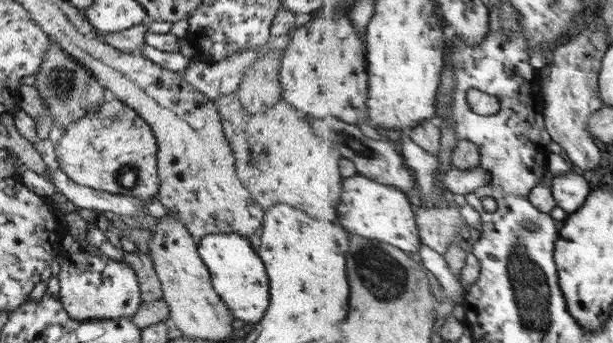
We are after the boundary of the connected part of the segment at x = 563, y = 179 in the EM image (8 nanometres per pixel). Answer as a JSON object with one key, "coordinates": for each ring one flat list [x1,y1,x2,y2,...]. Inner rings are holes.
{"coordinates":[[582,172,555,174,552,188,558,206,562,207,568,215,579,211,590,199,591,192,594,191,591,183,583,177]]}

